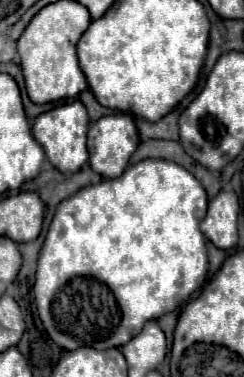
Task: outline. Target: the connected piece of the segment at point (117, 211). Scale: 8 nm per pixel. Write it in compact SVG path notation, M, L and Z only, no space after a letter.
M166 159L138 161L122 177L82 187L60 203L38 257L34 283L36 309L50 339L68 351L84 343L94 349L120 347L138 335L146 321L186 303L208 273L206 239L198 227L206 203L206 191L194 175Z

